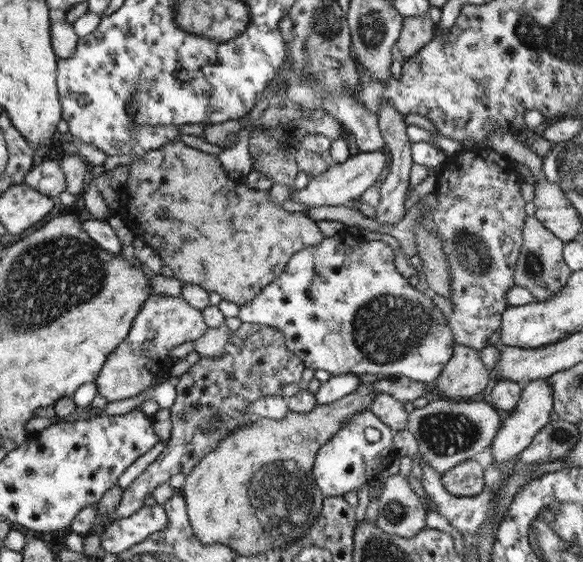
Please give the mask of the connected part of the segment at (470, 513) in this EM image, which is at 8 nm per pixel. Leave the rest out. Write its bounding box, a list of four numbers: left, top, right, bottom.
[423,460,491,539]

